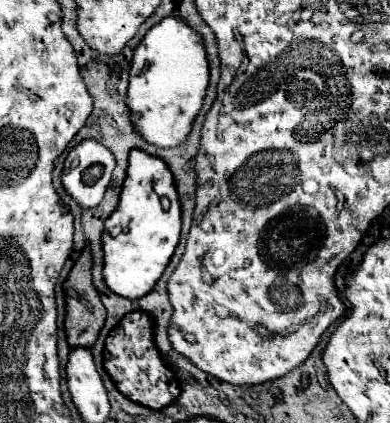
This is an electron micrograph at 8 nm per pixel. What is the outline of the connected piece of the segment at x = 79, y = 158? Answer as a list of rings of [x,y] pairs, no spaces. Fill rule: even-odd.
[[[84,140],[70,150],[64,162],[62,184],[82,208],[94,208],[104,198],[114,166],[116,162],[106,146],[100,146],[96,140]]]

